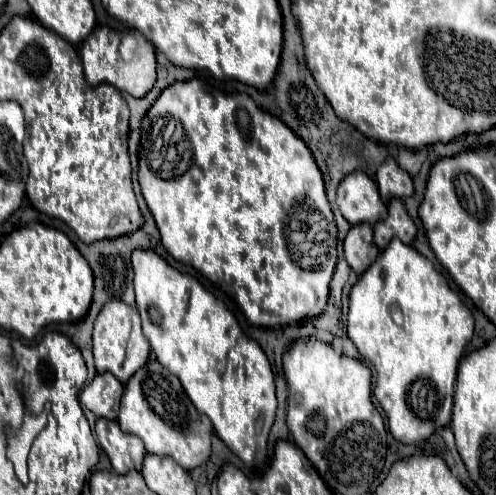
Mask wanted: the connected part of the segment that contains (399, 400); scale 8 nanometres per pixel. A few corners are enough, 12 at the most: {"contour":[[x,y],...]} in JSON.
{"contour":[[392,239],[348,337],[394,439],[448,425],[472,313]]}

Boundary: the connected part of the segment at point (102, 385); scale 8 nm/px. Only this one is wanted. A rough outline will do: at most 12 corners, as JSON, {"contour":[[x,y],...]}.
{"contour":[[96,375],[80,403],[96,417],[116,419],[122,383]]}

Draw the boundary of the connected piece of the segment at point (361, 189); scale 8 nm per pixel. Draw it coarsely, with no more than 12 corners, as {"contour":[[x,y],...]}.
{"contour":[[360,169],[342,179],[336,203],[352,225],[386,219],[376,183]]}

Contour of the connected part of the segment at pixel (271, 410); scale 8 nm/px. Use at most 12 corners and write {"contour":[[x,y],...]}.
{"contour":[[134,251],[142,329],[246,465],[276,417],[264,351],[196,279]]}

